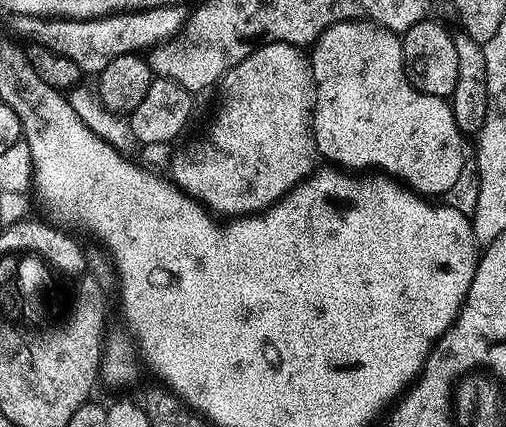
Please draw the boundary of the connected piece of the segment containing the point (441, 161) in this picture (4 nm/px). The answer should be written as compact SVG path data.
M343 20L334 26L330 26L321 34L316 43L310 48L310 63L312 77L316 83L316 109L312 111L312 137L316 139L316 150L321 157L329 160L329 165L340 170L352 170L348 168L377 168L388 178L395 178L404 188L419 194L424 198L440 198L443 192L448 192L460 180L464 172L464 140L465 133L458 130L458 122L454 122L452 105L443 96L431 96L422 94L408 80L404 69L404 41L397 33L381 24L375 24L372 20Z

